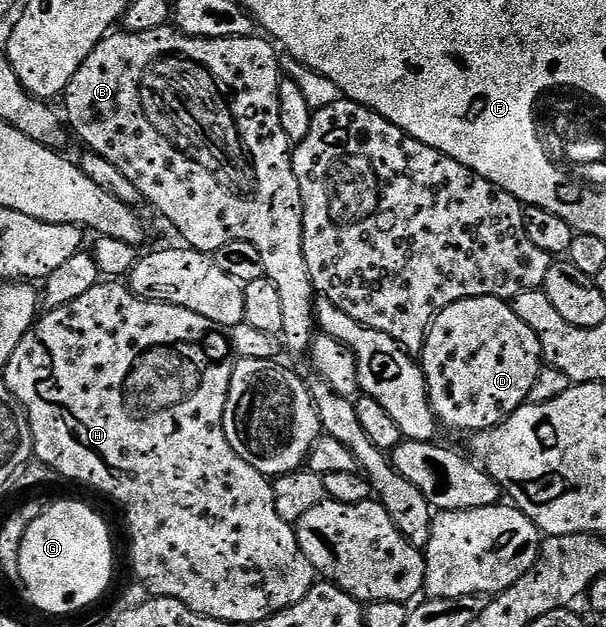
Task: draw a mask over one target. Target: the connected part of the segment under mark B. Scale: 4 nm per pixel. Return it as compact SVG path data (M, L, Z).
M173 26L148 30L147 32L115 31L88 54L84 66L76 70L72 82L66 88L65 119L78 136L87 144L93 155L104 158L136 186L143 201L151 204L158 212L163 212L174 223L174 228L183 236L185 243L198 252L213 254L220 246L228 246L228 242L252 242L264 254L266 259L266 279L278 287L280 298L284 302L284 326L280 333L285 347L294 352L309 353L316 335L316 293L314 283L308 274L308 262L304 262L302 253L302 199L300 198L300 182L296 182L292 145L288 134L284 134L284 126L280 126L280 85L279 49L269 39L261 35L233 36L232 38L192 38L179 32Z

